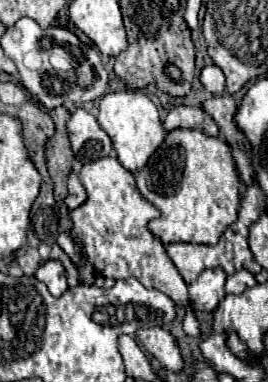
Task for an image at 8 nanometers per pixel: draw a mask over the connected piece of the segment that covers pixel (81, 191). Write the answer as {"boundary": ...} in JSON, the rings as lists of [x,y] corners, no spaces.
{"boundary":[[[71,172],[71,176],[69,176],[69,196],[65,198],[65,204],[69,206],[69,210],[75,210],[75,208],[79,208],[85,200],[87,200],[87,192],[85,192],[85,188],[83,188],[83,184],[79,182],[79,178],[77,178],[77,172]]]}

